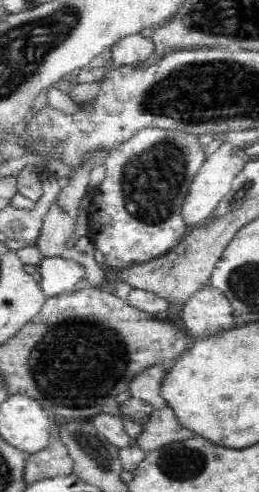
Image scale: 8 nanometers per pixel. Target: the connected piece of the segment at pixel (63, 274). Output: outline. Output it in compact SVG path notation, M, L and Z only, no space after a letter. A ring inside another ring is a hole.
M61 256L45 257L38 269L41 275L41 289L48 298L61 295L63 292L72 292L85 285L83 277L87 270L73 259L63 259Z

